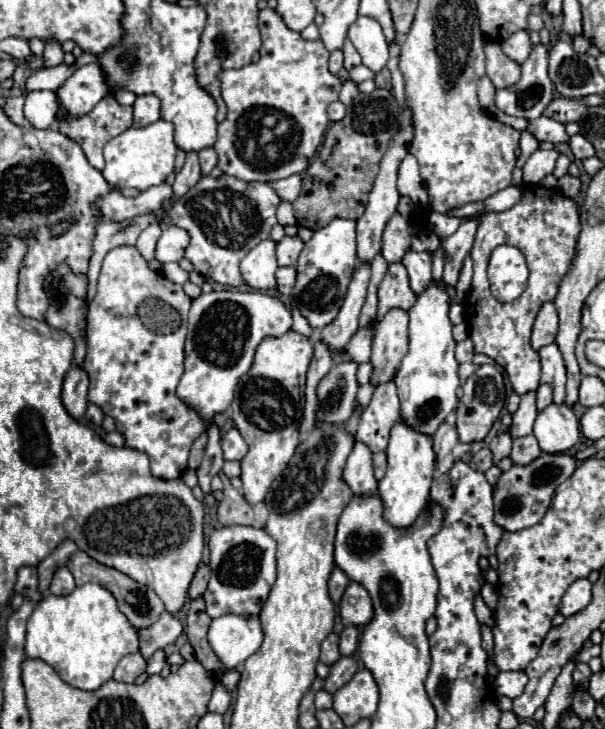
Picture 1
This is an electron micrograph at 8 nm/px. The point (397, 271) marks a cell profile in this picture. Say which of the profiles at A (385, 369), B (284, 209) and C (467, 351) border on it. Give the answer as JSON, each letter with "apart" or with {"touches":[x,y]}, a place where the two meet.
{"A":{"touches":[389,310]},"B":"apart","C":"apart"}

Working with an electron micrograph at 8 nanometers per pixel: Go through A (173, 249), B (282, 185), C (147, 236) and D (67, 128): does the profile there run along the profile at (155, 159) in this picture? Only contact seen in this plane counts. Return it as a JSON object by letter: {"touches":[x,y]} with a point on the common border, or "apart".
{"A":"apart","B":"apart","C":"apart","D":{"touches":[106,142]}}

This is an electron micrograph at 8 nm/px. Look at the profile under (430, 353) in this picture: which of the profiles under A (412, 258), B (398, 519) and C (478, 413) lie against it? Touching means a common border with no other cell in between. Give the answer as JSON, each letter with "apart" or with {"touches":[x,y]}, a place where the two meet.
{"A":{"touches":[426,289]},"B":{"touches":[414,428]},"C":{"touches":[457,398]}}

